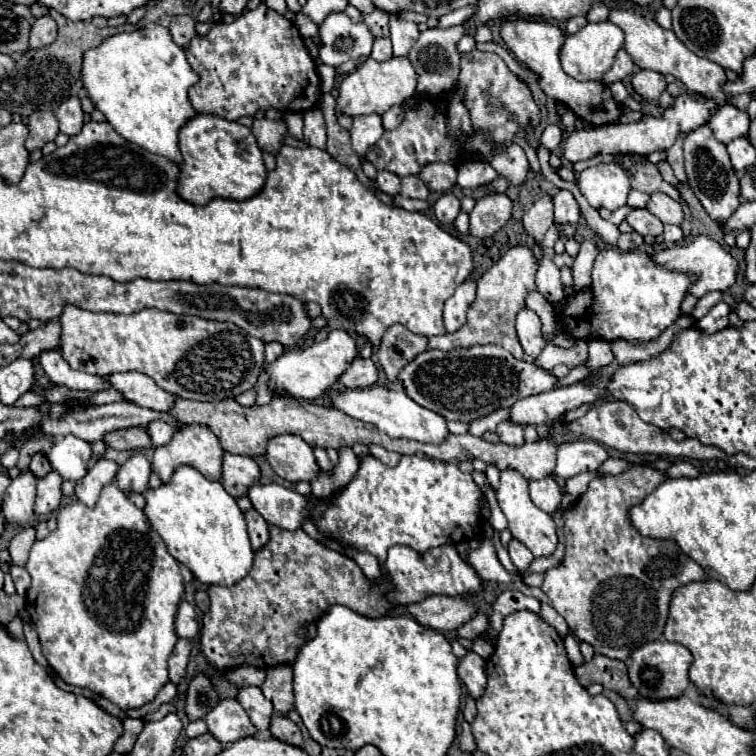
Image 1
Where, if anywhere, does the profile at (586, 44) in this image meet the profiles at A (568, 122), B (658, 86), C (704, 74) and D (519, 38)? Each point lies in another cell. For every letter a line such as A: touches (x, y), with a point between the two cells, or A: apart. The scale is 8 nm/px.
A: apart
B: apart
C: touches (619, 28)
D: touches (570, 74)

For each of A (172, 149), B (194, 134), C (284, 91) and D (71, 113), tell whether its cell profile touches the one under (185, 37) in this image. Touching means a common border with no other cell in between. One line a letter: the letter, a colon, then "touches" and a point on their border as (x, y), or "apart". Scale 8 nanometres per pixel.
A: touches (173, 39)
B: apart
C: touches (191, 41)
D: apart

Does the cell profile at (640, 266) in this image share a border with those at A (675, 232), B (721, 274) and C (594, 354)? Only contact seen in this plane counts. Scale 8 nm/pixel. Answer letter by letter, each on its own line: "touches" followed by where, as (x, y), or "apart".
A: apart
B: touches (674, 271)
C: touches (599, 338)

